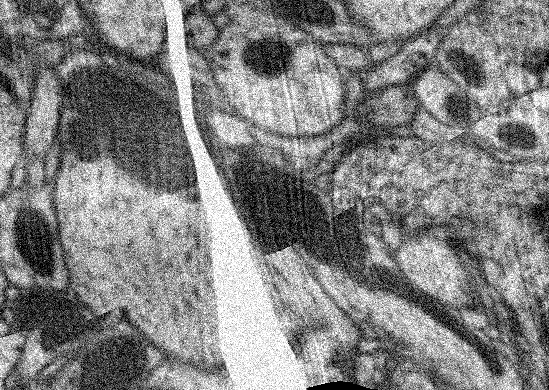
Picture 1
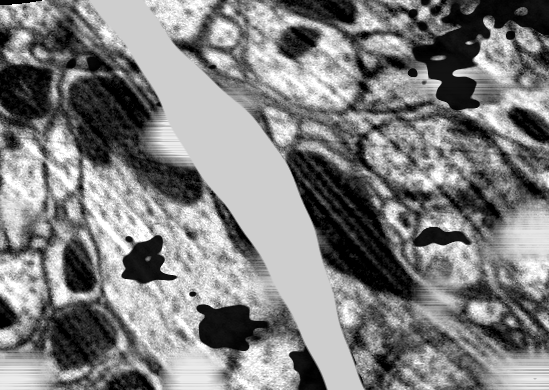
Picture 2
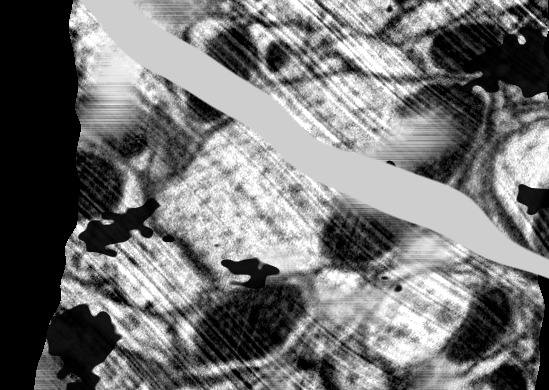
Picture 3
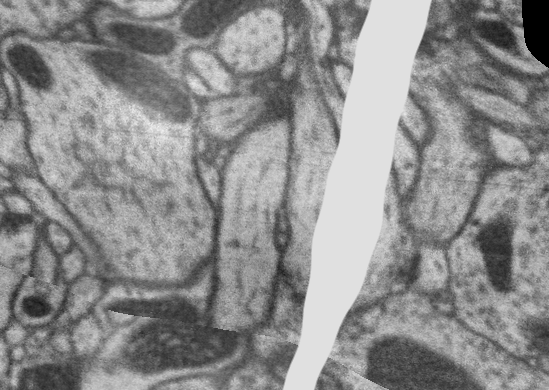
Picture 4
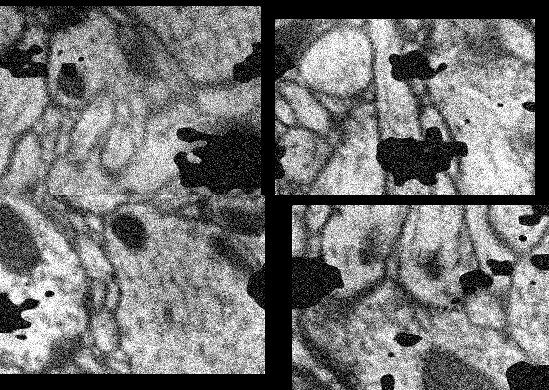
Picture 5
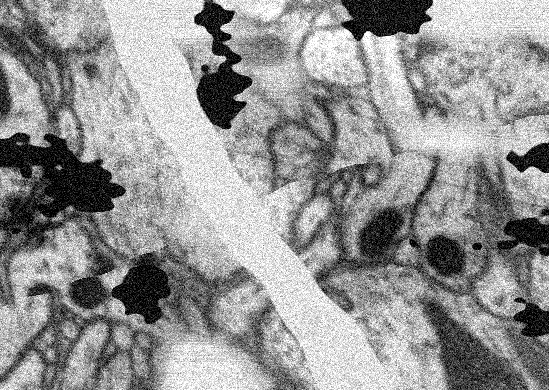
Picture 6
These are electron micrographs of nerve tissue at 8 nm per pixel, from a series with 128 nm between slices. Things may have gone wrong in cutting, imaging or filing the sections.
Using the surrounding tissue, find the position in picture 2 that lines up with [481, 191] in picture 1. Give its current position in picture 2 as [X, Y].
[494, 177]

